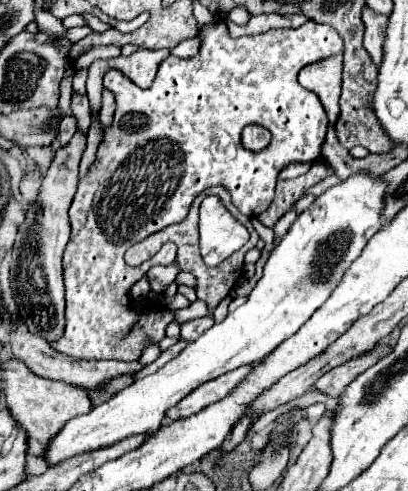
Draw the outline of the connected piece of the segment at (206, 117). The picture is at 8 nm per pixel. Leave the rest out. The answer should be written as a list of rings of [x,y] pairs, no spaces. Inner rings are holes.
[[[210,23],[200,29],[200,37],[200,53],[192,59],[164,59],[152,87],[148,89],[140,89],[118,69],[104,73],[102,85],[116,97],[116,113],[114,123],[104,131],[104,141],[98,147],[96,163],[92,165],[90,173],[80,179],[70,207],[72,235],[62,263],[66,285],[66,333],[60,341],[52,343],[52,347],[60,353],[78,359],[140,359],[144,339],[160,341],[168,323],[172,321],[172,315],[138,313],[152,305],[132,305],[128,291],[152,265],[172,265],[176,259],[176,249],[158,251],[156,257],[150,257],[140,267],[130,267],[124,263],[126,249],[144,237],[182,221],[194,197],[212,185],[228,187],[232,193],[232,203],[246,217],[256,217],[270,207],[276,177],[286,165],[320,159],[328,117],[318,95],[304,89],[296,77],[304,65],[344,53],[344,41],[338,37],[338,31],[330,25],[306,23],[298,29],[274,29],[262,35],[232,39],[222,23]],[[250,123],[262,125],[272,133],[272,143],[264,151],[254,153],[242,147],[240,135]]]

